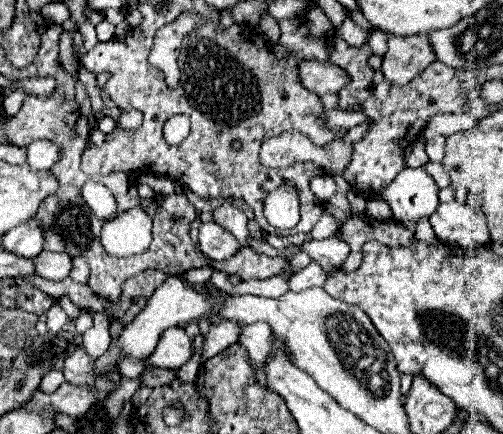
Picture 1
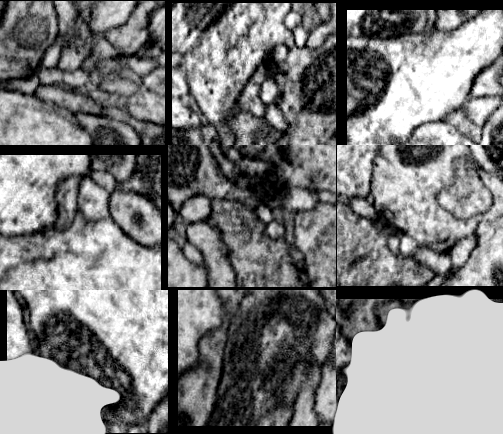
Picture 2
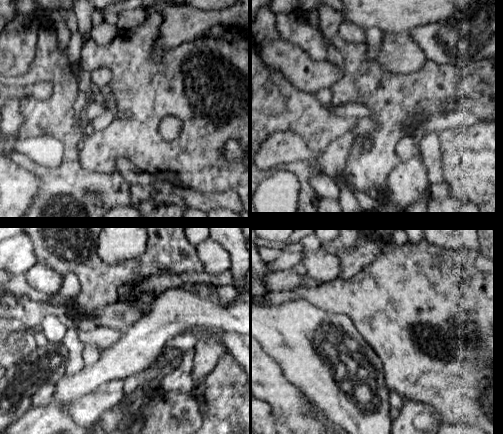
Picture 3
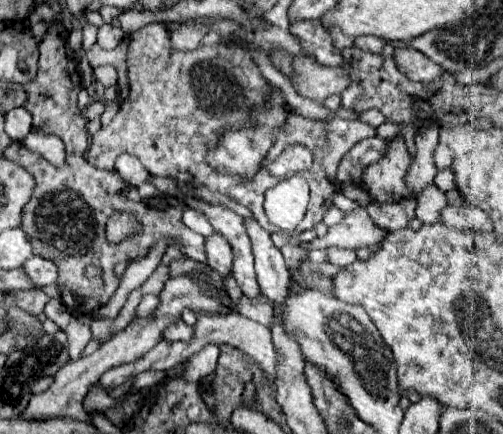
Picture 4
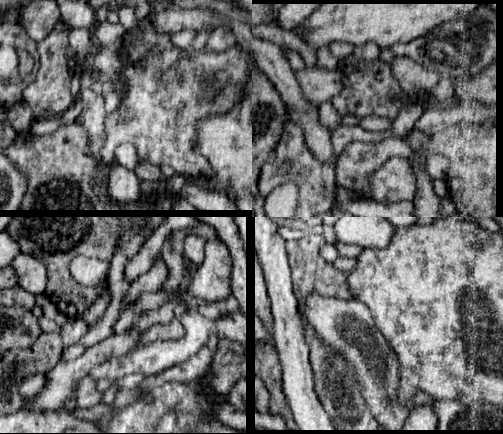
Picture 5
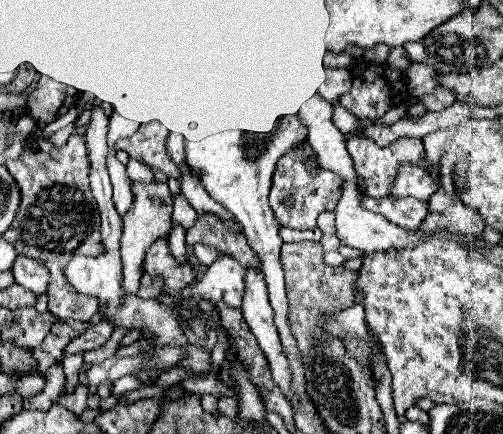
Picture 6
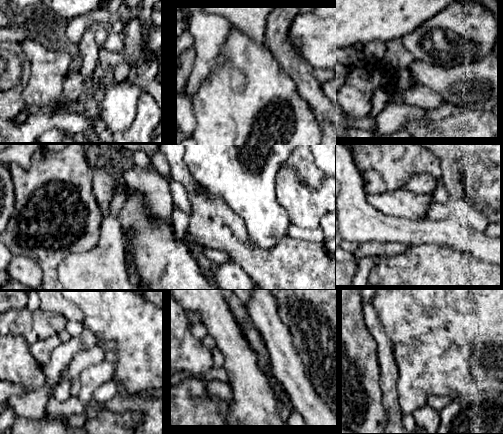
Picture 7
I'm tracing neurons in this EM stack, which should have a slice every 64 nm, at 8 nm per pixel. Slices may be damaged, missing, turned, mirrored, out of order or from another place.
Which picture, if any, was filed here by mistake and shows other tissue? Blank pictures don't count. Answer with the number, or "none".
2

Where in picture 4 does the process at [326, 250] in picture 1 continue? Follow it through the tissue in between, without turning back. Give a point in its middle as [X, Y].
[339, 256]

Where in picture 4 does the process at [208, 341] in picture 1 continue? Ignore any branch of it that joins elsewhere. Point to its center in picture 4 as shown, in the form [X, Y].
[202, 364]

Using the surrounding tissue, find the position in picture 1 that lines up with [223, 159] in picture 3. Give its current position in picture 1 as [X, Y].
[227, 159]

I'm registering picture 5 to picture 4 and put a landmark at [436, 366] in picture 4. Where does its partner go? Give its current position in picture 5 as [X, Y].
[439, 362]

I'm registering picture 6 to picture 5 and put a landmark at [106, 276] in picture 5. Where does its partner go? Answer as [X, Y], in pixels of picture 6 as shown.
[112, 278]

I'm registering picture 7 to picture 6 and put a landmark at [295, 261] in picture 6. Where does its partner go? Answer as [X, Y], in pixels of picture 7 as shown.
[294, 260]

